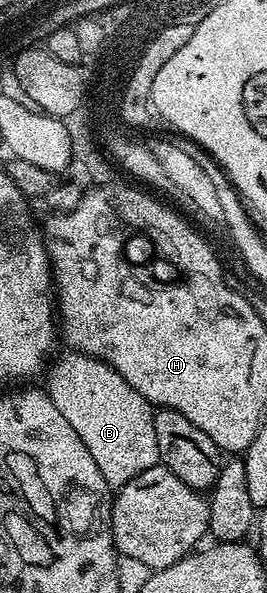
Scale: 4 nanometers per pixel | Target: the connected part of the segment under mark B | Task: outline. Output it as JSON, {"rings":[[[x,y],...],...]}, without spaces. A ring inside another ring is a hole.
{"rings":[[[84,355],[84,405],[72,409],[72,399],[56,399],[56,411],[68,419],[72,431],[80,435],[80,443],[88,447],[88,455],[100,467],[100,475],[112,487],[128,483],[134,476],[159,464],[156,427],[154,426],[155,406],[140,395],[108,363]]]}

